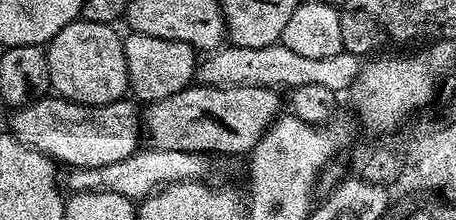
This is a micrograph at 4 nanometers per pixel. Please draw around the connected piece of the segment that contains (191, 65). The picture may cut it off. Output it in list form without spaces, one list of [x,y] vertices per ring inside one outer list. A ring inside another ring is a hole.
[[[138,31],[126,34],[124,40],[129,91],[142,104],[158,103],[160,99],[183,91],[194,82],[199,55],[190,43],[171,41],[163,37],[147,37]]]

